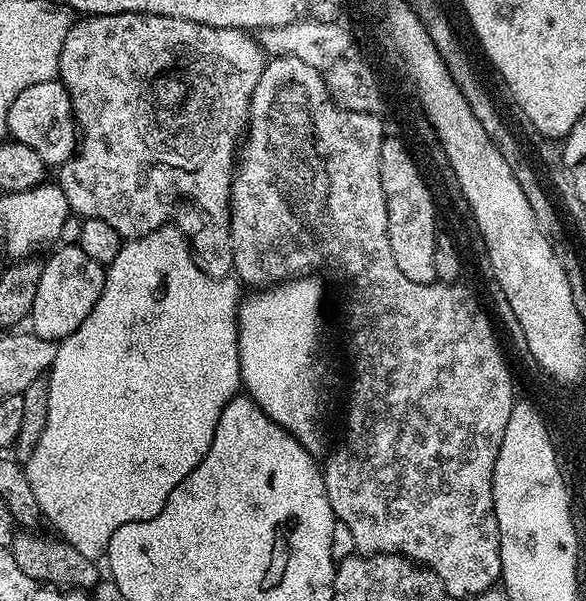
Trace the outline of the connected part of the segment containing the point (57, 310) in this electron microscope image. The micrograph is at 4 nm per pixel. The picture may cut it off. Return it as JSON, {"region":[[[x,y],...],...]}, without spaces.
{"region":[[[77,243],[55,247],[55,252],[45,258],[40,274],[39,286],[36,289],[36,298],[32,304],[28,317],[34,335],[60,342],[68,334],[72,334],[92,314],[92,306],[100,298],[104,290],[106,274],[103,265],[98,264]]]}

